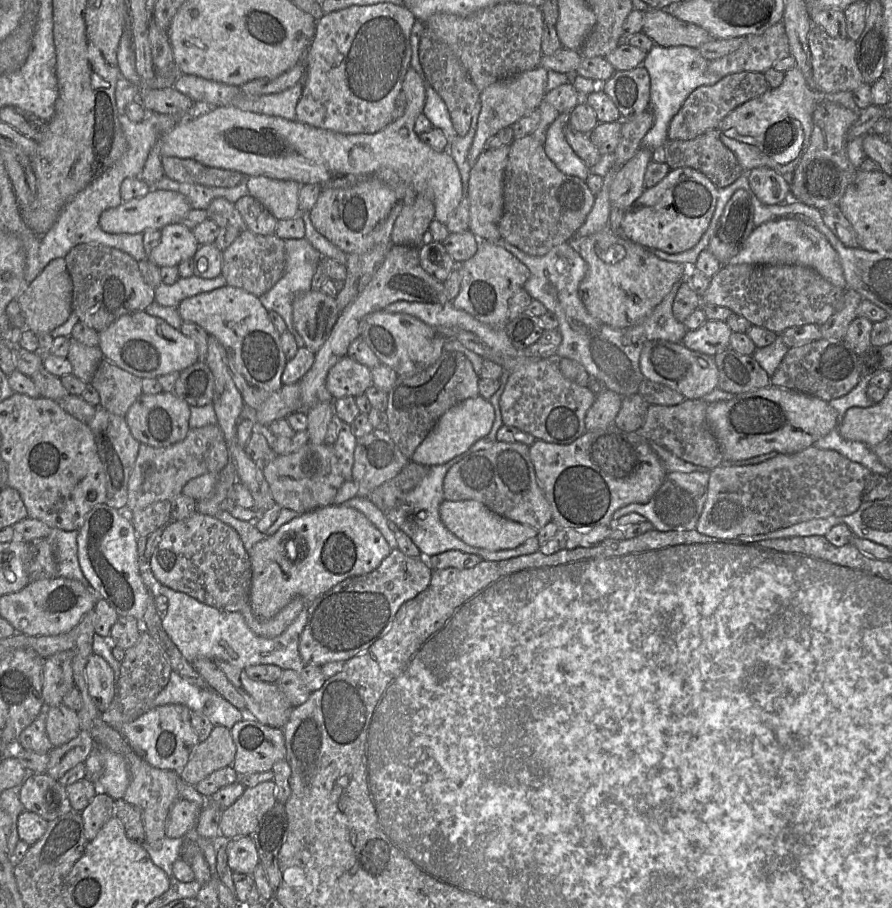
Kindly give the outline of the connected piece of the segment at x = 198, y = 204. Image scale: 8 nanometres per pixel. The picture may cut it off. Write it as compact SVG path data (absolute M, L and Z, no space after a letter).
M163 175L152 189L169 190L183 194L189 201L191 209L204 209L215 198L225 198L235 203L243 196L249 195L247 178L235 187L209 187L195 183L177 182Z

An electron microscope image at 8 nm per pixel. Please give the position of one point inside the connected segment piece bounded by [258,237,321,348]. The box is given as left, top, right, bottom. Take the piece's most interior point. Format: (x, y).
(301, 259)

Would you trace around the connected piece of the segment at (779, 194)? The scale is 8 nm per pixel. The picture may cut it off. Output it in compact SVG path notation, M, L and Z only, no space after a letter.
M755 167L746 173L749 186L764 204L783 203L790 198L789 179L768 167Z

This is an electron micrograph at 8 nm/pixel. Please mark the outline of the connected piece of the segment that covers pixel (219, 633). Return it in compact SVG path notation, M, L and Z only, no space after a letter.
M158 582L158 594L168 599L168 608L162 616L162 626L187 661L207 658L215 662L225 661L239 669L251 665L274 664L282 670L300 672L304 662L299 653L299 639L307 623L308 608L303 608L292 623L278 636L266 638L255 634L239 611L228 612L207 604Z

